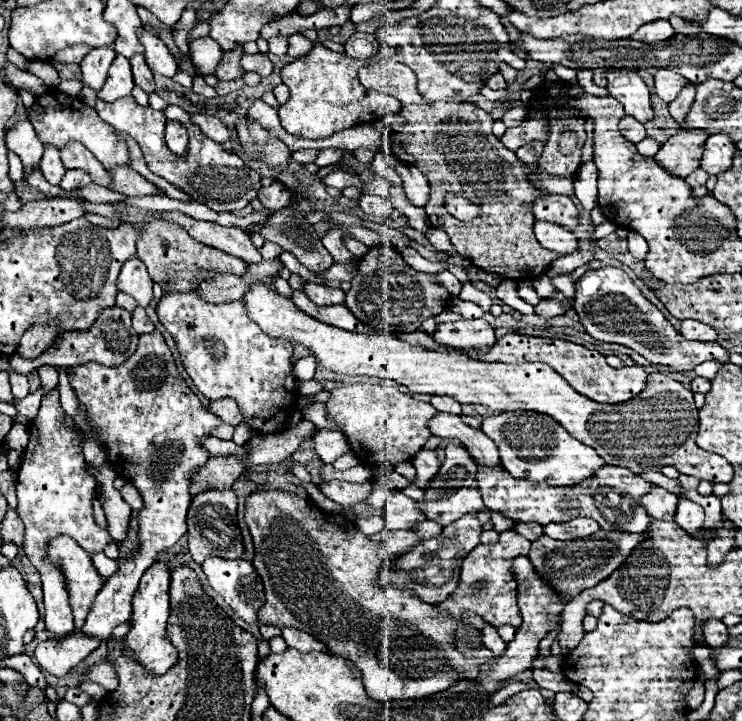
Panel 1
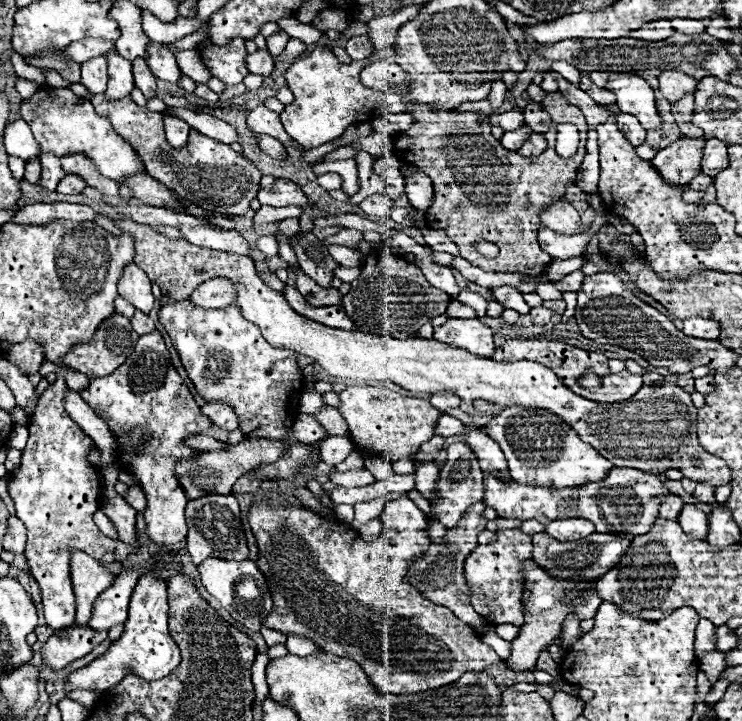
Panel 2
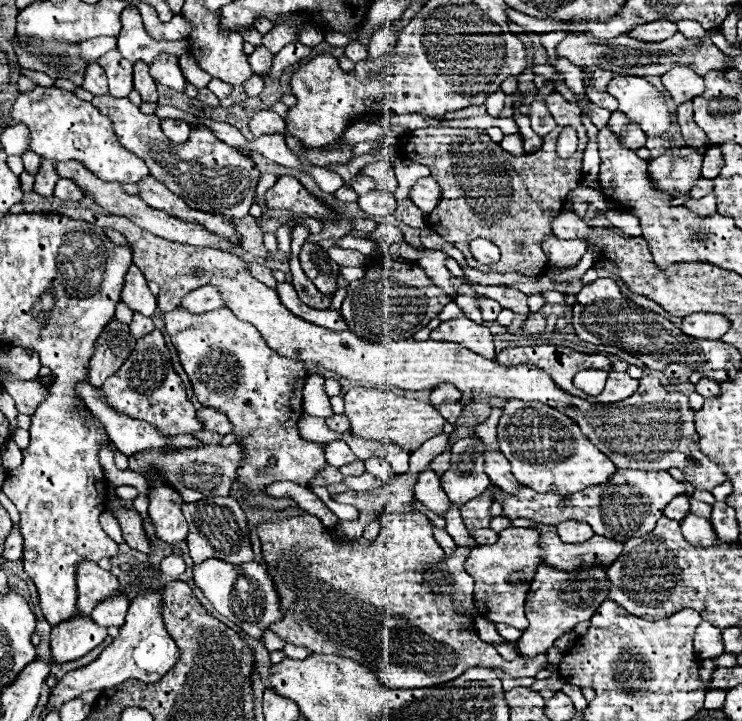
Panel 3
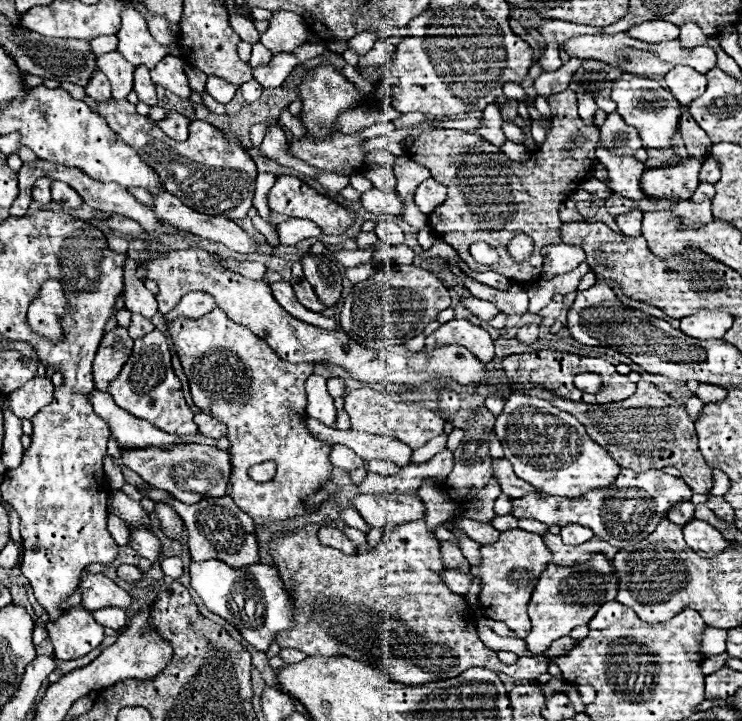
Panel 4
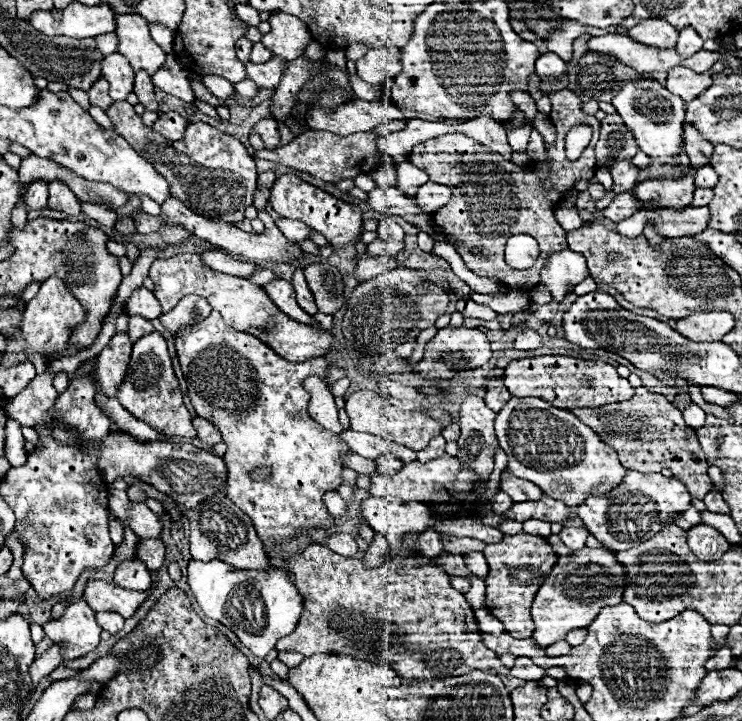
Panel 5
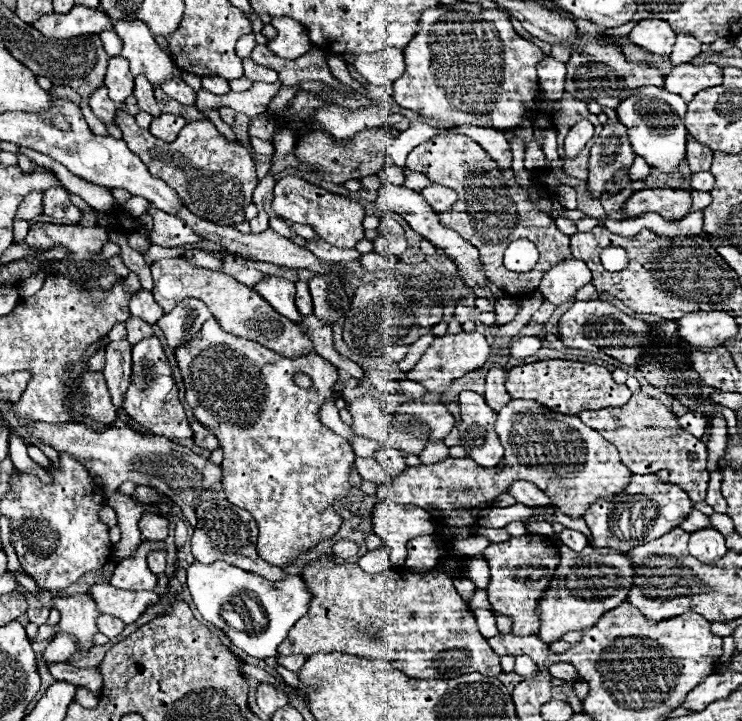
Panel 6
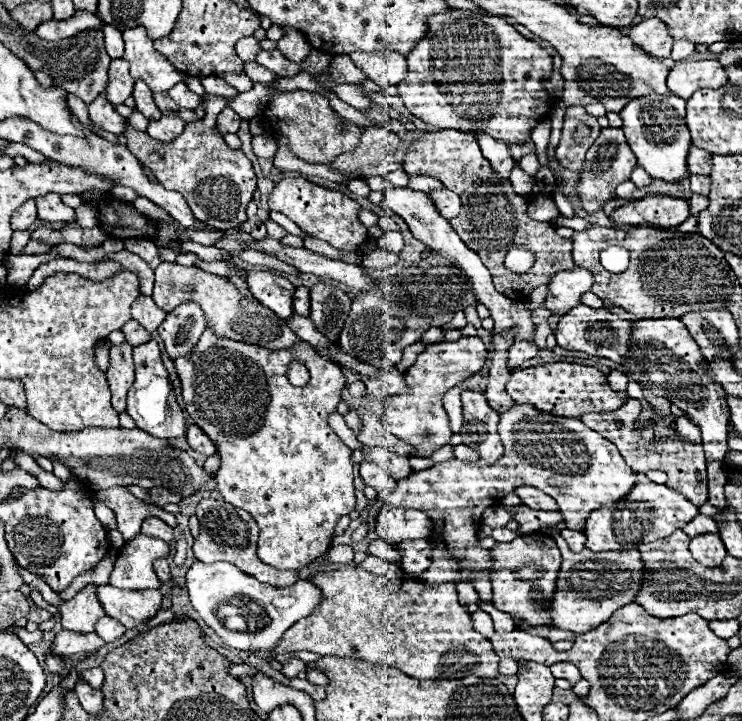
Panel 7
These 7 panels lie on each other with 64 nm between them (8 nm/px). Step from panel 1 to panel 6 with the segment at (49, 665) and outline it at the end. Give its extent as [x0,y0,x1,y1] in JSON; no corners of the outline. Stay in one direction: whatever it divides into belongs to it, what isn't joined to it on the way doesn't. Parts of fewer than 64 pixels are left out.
[30,594,102,650]

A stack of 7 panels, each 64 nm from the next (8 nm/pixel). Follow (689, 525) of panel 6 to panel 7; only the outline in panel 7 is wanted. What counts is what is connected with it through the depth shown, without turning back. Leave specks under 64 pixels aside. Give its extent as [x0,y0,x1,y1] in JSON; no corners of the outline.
[684,514,718,538]

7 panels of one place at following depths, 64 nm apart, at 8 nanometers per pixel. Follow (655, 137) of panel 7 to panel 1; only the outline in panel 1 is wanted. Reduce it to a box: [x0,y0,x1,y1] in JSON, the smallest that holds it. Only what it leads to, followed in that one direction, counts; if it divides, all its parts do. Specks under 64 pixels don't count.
[606,70,654,122]

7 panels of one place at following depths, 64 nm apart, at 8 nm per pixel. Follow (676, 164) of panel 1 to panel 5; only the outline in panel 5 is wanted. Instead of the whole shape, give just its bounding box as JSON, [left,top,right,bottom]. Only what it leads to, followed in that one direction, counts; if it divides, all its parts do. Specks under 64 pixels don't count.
[634,170,694,210]

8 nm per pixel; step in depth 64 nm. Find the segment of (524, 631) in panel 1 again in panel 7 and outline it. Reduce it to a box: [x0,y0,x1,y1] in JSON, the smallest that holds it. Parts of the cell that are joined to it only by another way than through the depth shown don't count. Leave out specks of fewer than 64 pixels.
[550,548,646,634]

